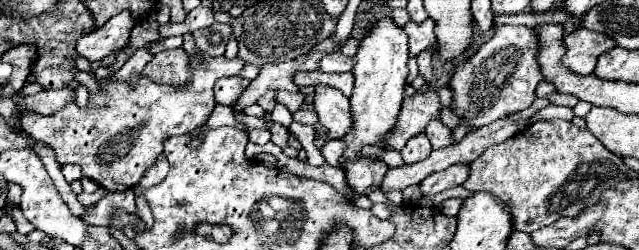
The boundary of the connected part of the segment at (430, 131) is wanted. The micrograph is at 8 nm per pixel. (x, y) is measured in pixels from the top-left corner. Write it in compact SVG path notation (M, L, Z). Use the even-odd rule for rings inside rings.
M431 120L425 128L425 134L427 138L431 140L433 148L445 148L449 144L453 144L451 140L451 130L441 122L441 120Z

